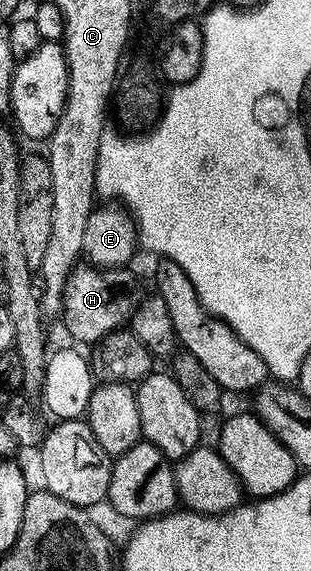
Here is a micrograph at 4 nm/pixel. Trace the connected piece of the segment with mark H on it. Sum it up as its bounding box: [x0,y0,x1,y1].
[61,265,141,345]

